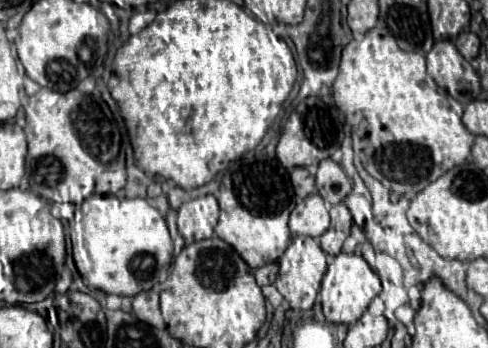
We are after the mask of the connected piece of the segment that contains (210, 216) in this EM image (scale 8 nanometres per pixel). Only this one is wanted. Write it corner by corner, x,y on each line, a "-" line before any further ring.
213,195
197,197
179,207
177,227
187,243
209,239
219,221
219,205

